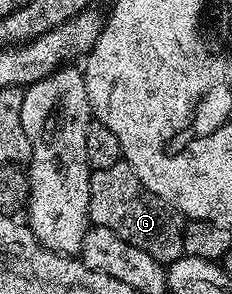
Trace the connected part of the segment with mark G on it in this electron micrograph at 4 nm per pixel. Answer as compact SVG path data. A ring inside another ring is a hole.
M128 163L106 169L95 169L89 175L89 219L93 225L115 231L119 239L147 251L151 259L169 266L172 261L185 256L183 235L186 218L159 195L152 193L135 175Z

